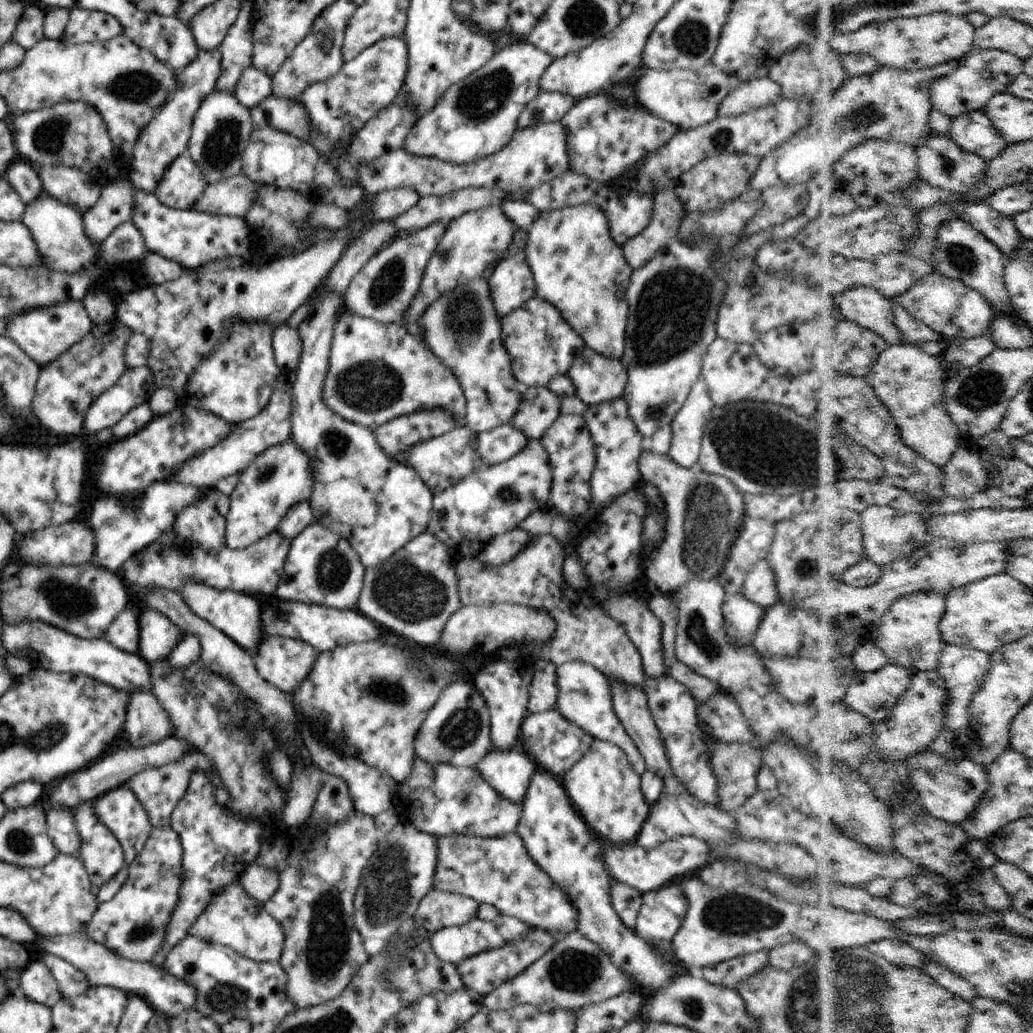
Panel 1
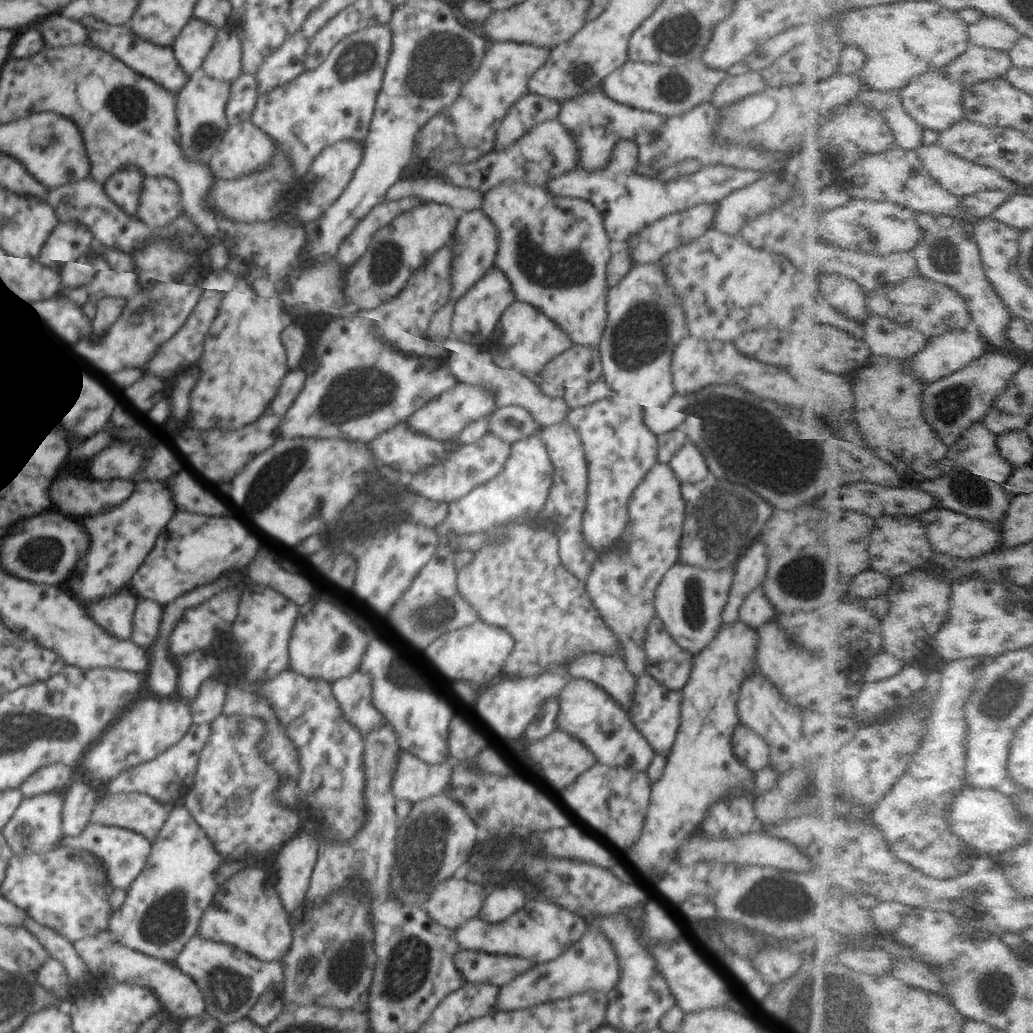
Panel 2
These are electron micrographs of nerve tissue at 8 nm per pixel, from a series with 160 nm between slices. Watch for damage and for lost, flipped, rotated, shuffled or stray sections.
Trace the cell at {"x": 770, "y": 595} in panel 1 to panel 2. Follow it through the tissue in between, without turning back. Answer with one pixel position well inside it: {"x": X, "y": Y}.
{"x": 757, "y": 610}

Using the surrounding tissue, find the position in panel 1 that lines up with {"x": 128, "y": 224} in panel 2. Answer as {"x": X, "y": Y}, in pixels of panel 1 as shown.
{"x": 155, "y": 212}

